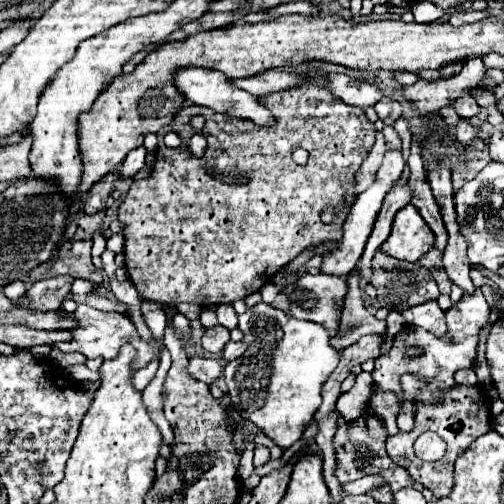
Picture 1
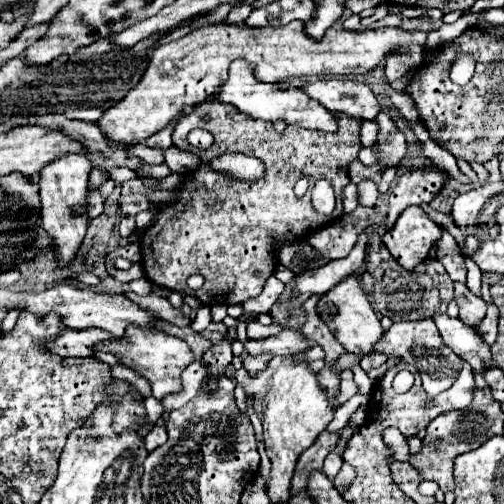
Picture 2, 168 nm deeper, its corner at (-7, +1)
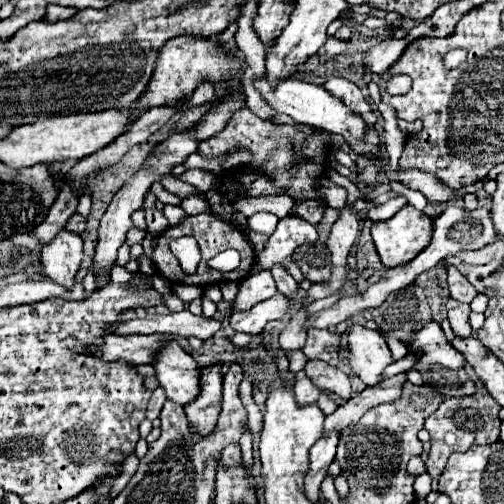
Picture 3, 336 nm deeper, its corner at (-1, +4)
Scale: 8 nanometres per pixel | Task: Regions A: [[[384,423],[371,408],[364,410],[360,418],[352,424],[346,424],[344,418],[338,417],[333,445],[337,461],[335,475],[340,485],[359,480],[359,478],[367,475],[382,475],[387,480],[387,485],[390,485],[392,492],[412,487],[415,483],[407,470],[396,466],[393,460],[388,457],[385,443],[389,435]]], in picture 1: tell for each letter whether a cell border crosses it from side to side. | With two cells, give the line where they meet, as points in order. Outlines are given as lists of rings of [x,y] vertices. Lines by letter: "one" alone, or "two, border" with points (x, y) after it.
A: one

